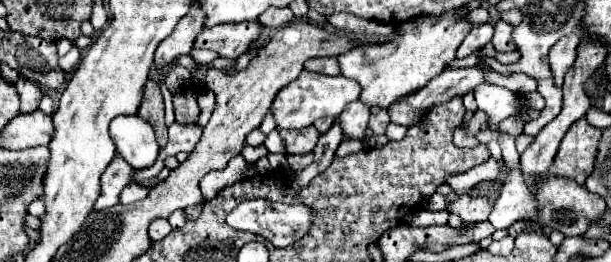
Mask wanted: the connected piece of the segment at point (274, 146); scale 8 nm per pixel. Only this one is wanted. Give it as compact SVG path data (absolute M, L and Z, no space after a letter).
M274 130L274 132L270 132L270 134L266 136L264 146L266 146L266 150L268 150L268 152L274 152L274 154L286 154L286 150L284 150L284 144L282 144L282 140L280 140L278 130Z

